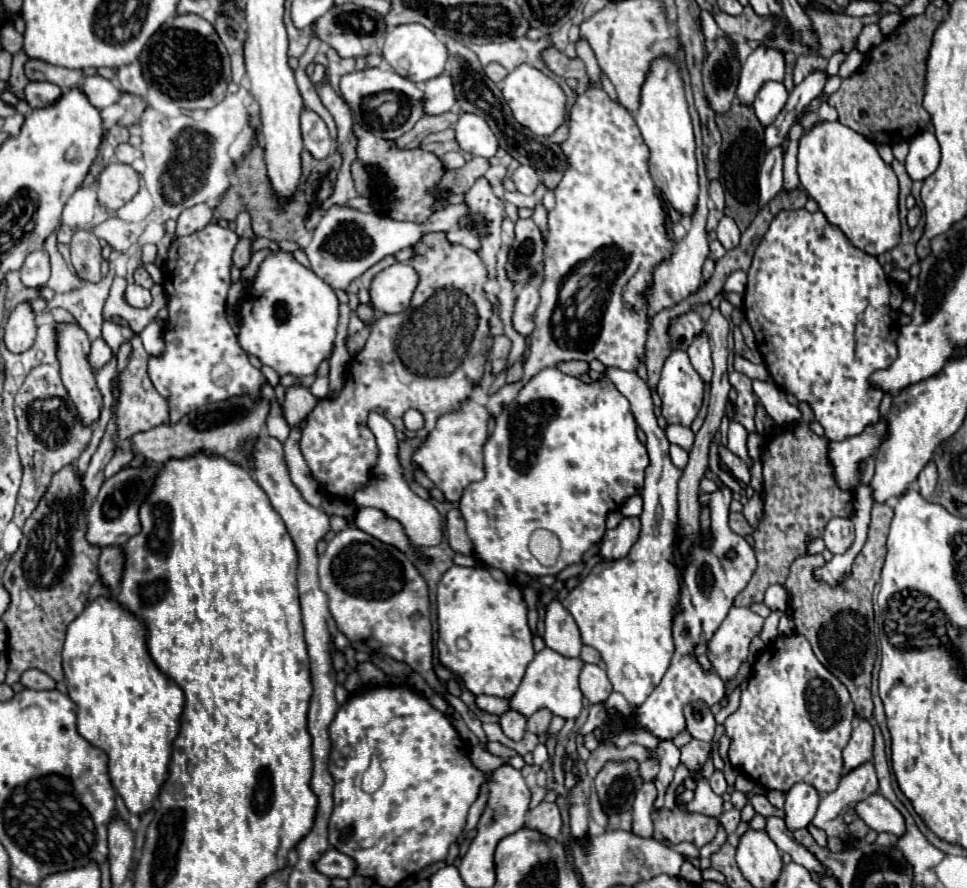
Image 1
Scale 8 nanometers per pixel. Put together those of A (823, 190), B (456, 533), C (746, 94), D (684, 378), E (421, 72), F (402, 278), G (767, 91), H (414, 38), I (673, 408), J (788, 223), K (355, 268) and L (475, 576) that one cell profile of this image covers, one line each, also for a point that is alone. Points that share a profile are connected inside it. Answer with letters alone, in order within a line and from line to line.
A
B
C
D I
E H
F
G
J
K
L

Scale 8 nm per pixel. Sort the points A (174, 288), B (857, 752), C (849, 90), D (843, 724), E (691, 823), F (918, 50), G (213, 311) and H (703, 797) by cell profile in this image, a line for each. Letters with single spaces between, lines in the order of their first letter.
A G
B
C F
D
E
H

